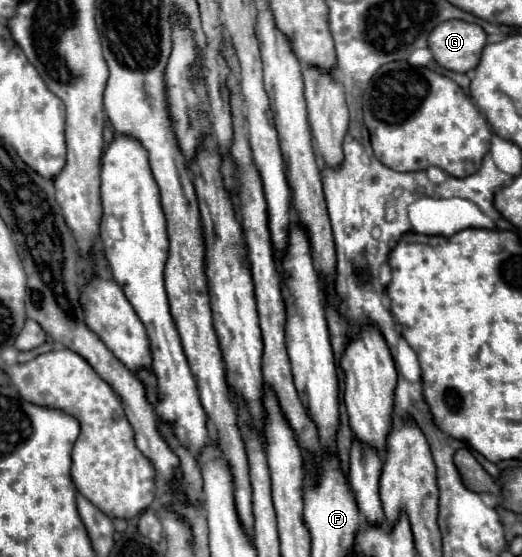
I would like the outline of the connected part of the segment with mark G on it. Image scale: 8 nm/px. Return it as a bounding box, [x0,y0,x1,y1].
[428,19,486,73]

